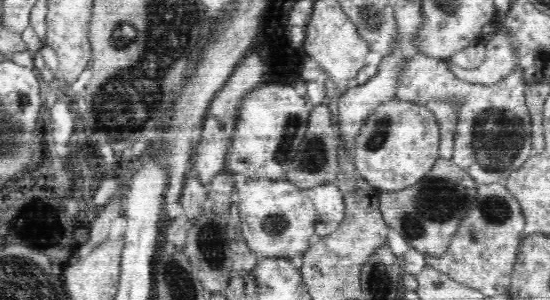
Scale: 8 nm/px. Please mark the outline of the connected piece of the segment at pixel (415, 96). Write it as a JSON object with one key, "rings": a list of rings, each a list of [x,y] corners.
{"rings":[[[406,48],[406,62],[395,78],[398,99],[428,104],[428,100],[457,100],[457,123],[452,159],[480,183],[502,182],[534,154],[531,143],[531,118],[525,99],[525,77],[522,66],[506,75],[496,85],[475,85],[458,79],[447,61],[427,57],[414,48]]]}

